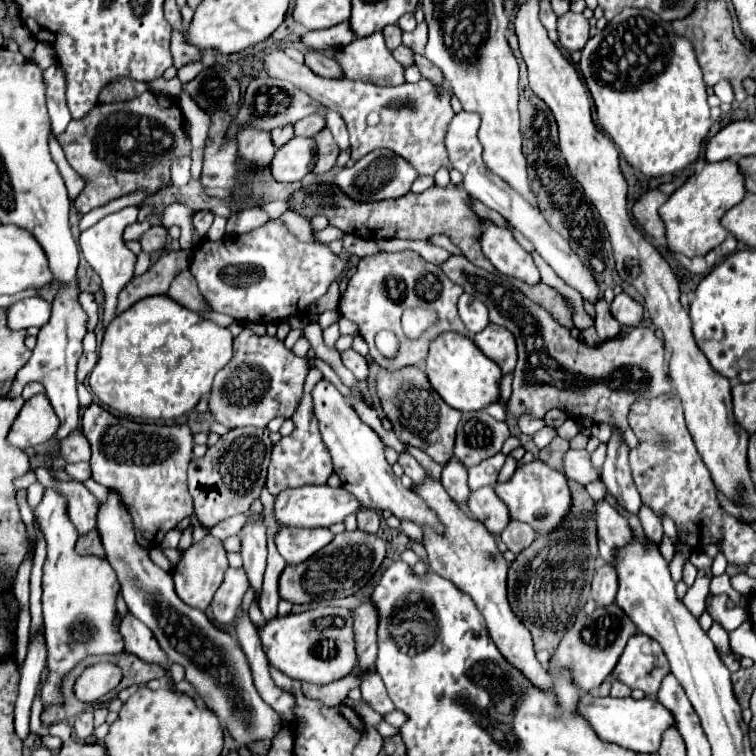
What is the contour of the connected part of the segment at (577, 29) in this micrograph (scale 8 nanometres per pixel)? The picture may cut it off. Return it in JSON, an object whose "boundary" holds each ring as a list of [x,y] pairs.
{"boundary":[[[566,12],[564,16],[558,18],[558,34],[560,34],[560,44],[574,52],[574,50],[582,50],[584,44],[588,42],[588,32],[590,32],[590,24],[584,18],[584,14],[574,14],[574,12]]]}

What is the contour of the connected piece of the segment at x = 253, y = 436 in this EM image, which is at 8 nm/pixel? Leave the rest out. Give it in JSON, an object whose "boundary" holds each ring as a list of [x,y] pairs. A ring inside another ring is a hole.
{"boundary":[[[236,428],[220,436],[202,458],[192,458],[188,468],[188,488],[194,500],[194,512],[204,528],[212,528],[230,516],[248,512],[250,504],[260,498],[272,452],[268,434],[268,428]]]}

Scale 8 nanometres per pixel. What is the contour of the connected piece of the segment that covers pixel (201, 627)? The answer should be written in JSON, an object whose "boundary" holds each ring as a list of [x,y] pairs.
{"boundary":[[[108,490],[106,500],[100,504],[96,514],[96,530],[100,532],[106,560],[112,564],[118,576],[122,598],[130,614],[152,630],[170,662],[184,666],[186,680],[192,682],[200,696],[204,696],[208,708],[216,712],[222,726],[228,728],[242,746],[254,740],[274,738],[280,730],[280,716],[256,692],[246,656],[238,648],[238,642],[228,632],[218,630],[204,612],[186,606],[176,596],[172,576],[150,560],[146,548],[136,544],[132,516],[116,490]]]}

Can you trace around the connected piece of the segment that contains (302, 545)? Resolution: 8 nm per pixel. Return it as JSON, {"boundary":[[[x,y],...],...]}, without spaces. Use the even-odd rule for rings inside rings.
{"boundary":[[[284,528],[276,534],[276,546],[288,564],[300,564],[334,540],[328,528]]]}

